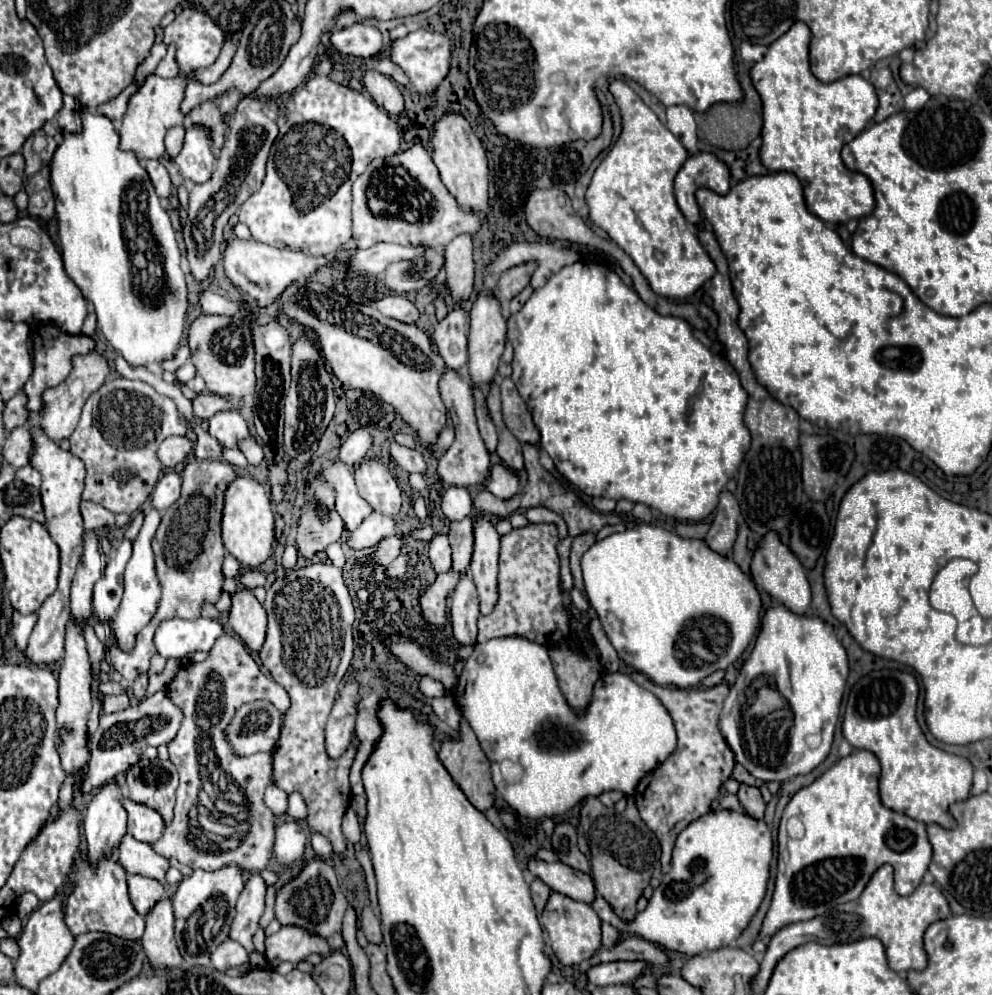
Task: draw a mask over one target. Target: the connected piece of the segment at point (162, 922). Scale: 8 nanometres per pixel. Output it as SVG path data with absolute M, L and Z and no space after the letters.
M171 898L159 900L145 916L145 934L143 948L149 956L151 966L155 968L173 968L181 964L181 954L177 950L175 932L173 932L173 902Z

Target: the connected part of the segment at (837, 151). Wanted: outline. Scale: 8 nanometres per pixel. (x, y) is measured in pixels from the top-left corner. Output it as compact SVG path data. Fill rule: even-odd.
M793 24L785 36L769 46L763 60L751 68L753 86L763 102L763 144L759 156L769 170L791 172L799 178L811 214L823 222L839 224L867 216L875 204L871 182L863 174L845 168L841 148L873 118L877 94L873 84L859 74L829 84L819 82L809 70L809 38L807 24Z

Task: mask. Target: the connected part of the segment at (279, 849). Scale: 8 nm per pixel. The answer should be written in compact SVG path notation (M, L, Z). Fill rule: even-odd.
M287 820L275 828L275 848L281 864L291 864L293 860L299 860L305 850L305 832L299 826L297 820Z

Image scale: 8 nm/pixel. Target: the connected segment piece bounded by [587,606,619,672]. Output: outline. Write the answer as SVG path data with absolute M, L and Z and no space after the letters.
M589 606L587 614L591 616L589 632L600 652L600 661L602 666L607 672L617 672L619 670L619 657L602 628L602 625L597 617L597 612L593 612L593 608Z

